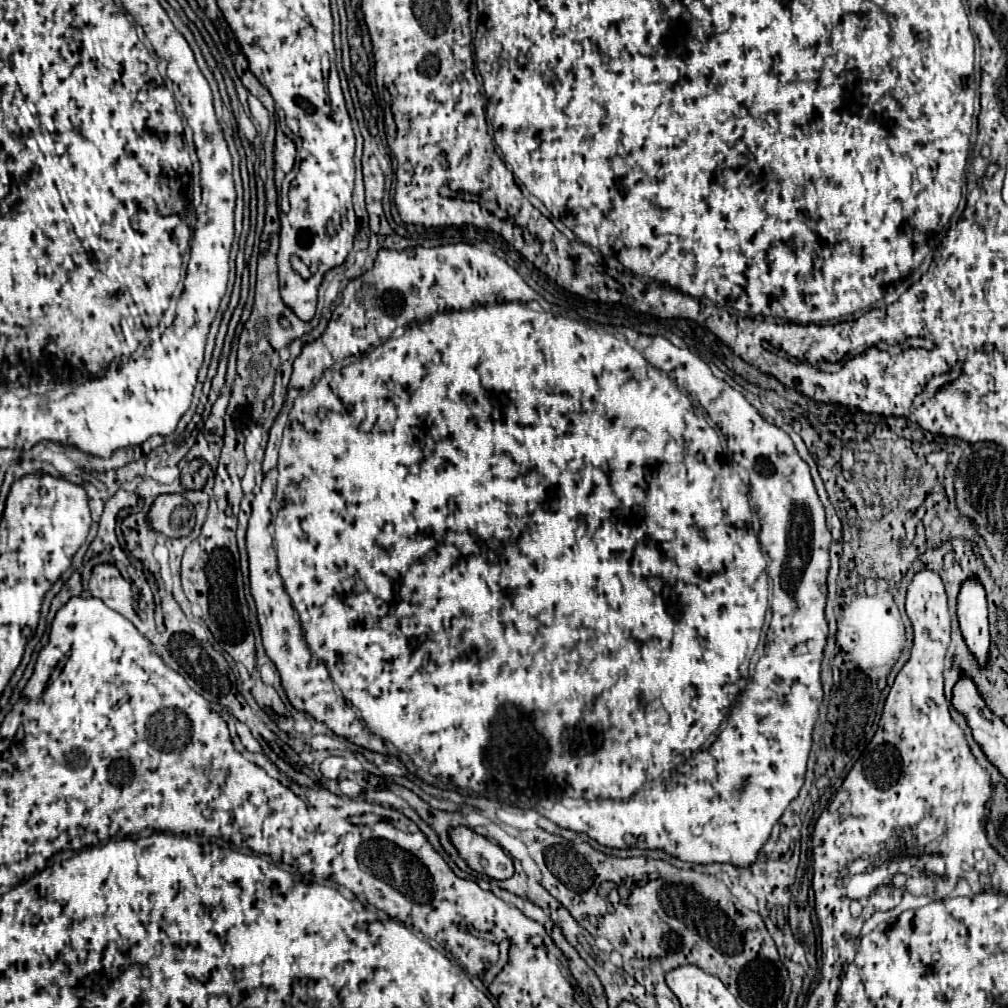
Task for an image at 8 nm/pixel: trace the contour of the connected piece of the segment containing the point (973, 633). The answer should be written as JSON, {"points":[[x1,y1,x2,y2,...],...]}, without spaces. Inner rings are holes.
{"points":[[967,580,959,592,957,600,959,626,967,648,975,656,981,668,989,662,989,622,987,622,987,600,985,590,979,582]]}

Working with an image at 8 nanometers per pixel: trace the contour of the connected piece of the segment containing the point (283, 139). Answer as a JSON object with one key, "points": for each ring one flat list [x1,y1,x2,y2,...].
{"points":[[277,134,275,146,275,176,285,176,295,164,295,144,285,134]]}

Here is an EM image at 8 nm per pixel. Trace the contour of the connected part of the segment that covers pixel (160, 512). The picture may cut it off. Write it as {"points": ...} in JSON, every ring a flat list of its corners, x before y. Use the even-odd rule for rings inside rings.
{"points":[[163,494,153,502,149,520,165,538,181,538,195,526,195,508,183,494]]}

